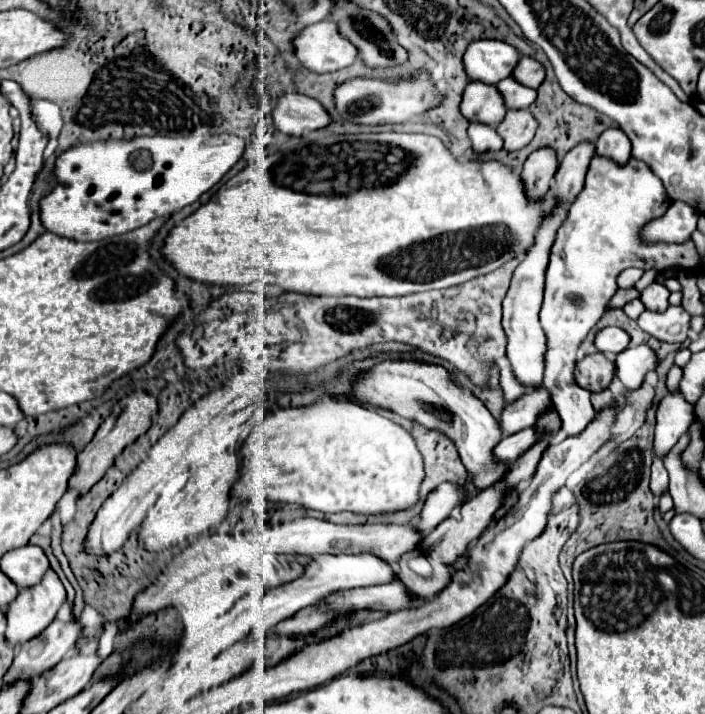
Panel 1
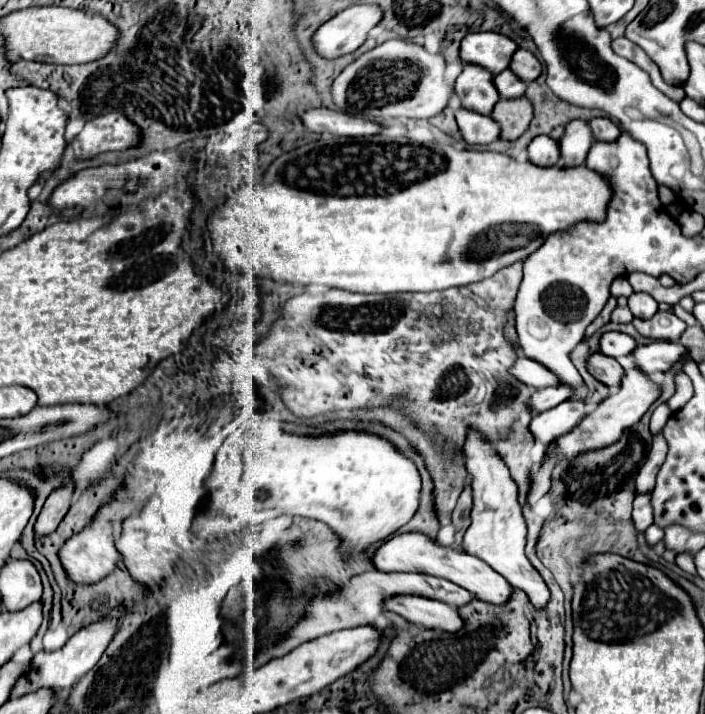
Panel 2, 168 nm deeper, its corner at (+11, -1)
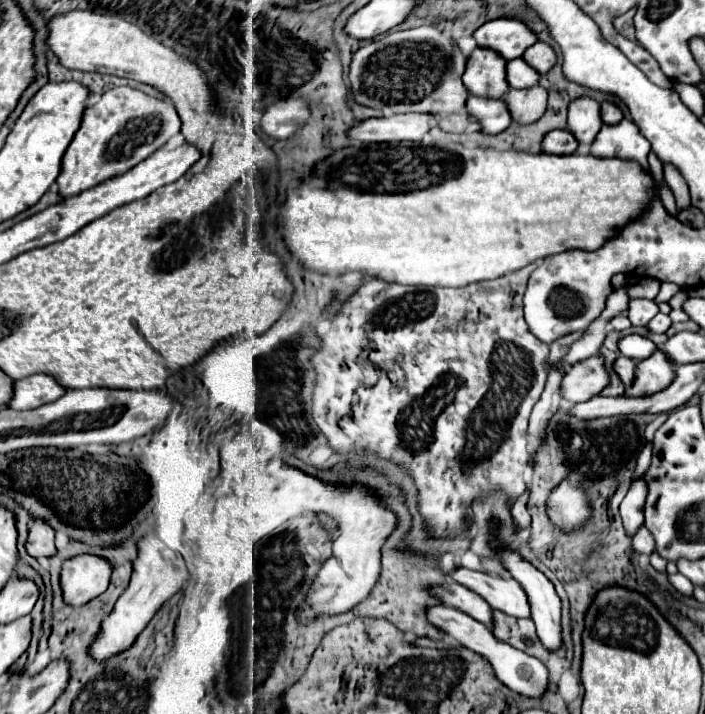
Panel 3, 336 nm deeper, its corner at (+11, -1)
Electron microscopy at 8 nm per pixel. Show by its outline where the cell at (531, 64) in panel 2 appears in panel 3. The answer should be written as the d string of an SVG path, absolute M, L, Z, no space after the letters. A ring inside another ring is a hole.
M534 43L532 47L528 47L522 55L528 63L532 63L532 67L538 73L548 73L554 65L556 65L556 51L548 45L548 43Z

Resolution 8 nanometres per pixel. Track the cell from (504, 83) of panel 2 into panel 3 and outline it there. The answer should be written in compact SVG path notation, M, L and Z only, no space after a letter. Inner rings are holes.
M522 57L508 61L508 83L512 89L528 89L534 87L540 81L540 75L536 69L532 69Z

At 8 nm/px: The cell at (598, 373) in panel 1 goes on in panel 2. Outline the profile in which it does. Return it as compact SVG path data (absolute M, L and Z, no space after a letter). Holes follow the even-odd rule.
M592 353L592 355L588 357L586 367L588 367L588 373L590 373L596 381L604 383L606 387L616 389L616 387L620 385L622 367L620 367L620 363L618 363L616 359L612 359L612 357L608 357L608 355L602 355L602 353Z

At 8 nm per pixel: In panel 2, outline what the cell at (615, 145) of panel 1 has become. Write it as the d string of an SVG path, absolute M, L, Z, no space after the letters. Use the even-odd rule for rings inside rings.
M592 119L590 129L592 129L592 135L594 135L594 141L612 143L620 137L618 125L614 125L610 119Z

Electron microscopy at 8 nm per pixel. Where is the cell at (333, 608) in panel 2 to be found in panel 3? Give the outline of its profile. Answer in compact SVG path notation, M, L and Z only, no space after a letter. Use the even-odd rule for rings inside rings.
M450 583L448 589L434 587L432 595L440 597L444 603L464 611L466 615L474 617L476 621L484 623L486 627L492 627L492 623L494 623L494 619L492 619L492 607L486 603L486 599L482 599L480 595L476 595L474 591L470 591L468 587L464 587L460 583Z

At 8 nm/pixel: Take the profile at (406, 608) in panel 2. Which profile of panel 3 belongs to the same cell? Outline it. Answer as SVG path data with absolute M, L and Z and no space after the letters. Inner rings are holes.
M436 605L436 607L430 607L426 611L428 615L428 621L432 625L436 625L438 629L442 629L446 635L454 637L456 641L460 641L464 647L472 649L474 653L478 653L480 657L484 657L492 669L494 669L494 675L506 685L510 687L512 691L524 695L524 697L542 697L548 689L548 669L544 667L542 661L538 661L536 657L532 655L526 655L524 651L516 649L516 647L508 647L508 643L502 643L500 639L496 639L492 635L492 631L488 627L484 627L482 623L478 623L476 619L472 619L470 615L462 613L462 611L456 611L456 609L450 609L450 607L444 607L444 605Z

